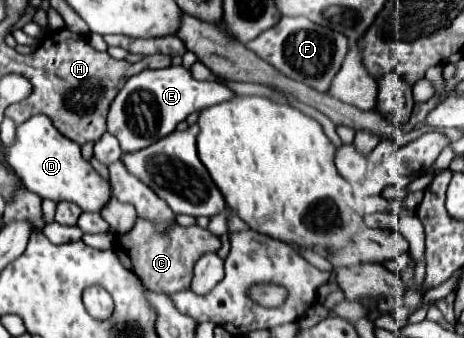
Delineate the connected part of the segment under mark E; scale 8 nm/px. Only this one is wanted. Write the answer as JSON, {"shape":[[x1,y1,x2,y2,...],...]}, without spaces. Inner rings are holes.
{"shape":[[169,66,161,70,143,70,127,80,127,86,113,100,107,116,107,130,121,142,123,152,137,152,155,144,157,140,169,136,179,122,183,122,191,112,199,112,211,104,229,100,233,92,211,80,193,78,191,70,183,66]]}

